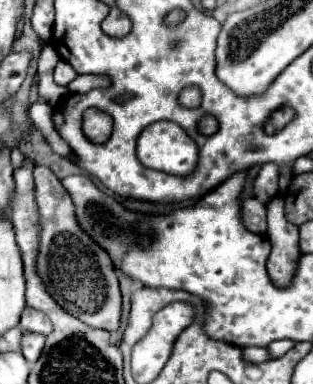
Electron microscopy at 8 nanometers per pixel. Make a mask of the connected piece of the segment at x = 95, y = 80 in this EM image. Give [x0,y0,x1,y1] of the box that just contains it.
[68,74,112,94]

